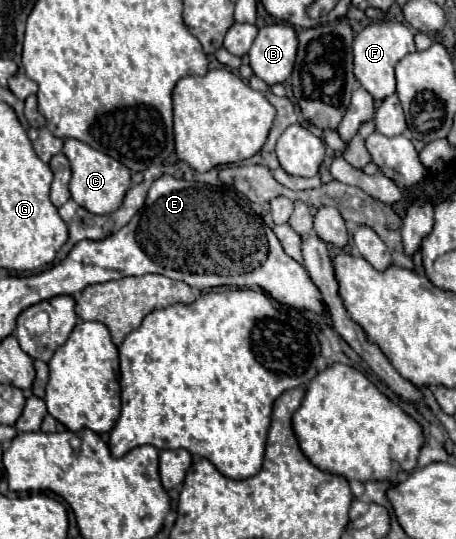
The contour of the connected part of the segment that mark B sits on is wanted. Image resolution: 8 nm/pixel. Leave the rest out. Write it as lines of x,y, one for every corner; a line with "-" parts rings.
272,24
260,28
248,56
250,66
266,84
280,84
290,78
296,60
296,32
286,24

